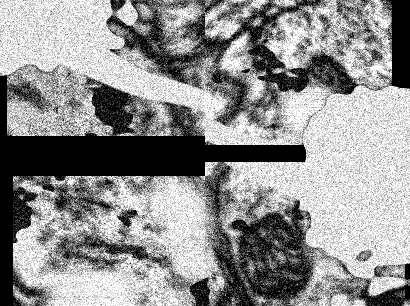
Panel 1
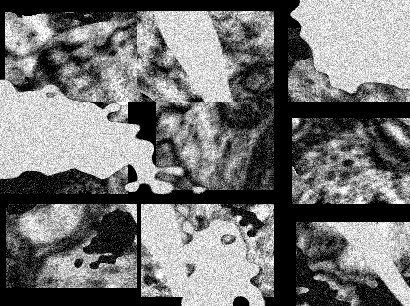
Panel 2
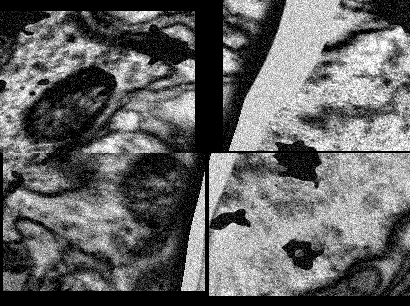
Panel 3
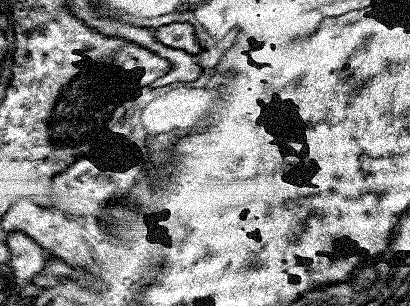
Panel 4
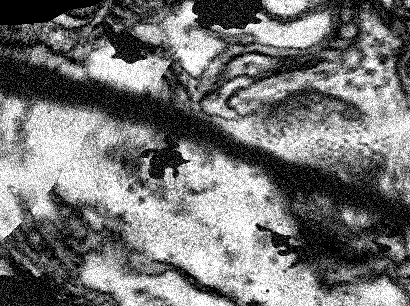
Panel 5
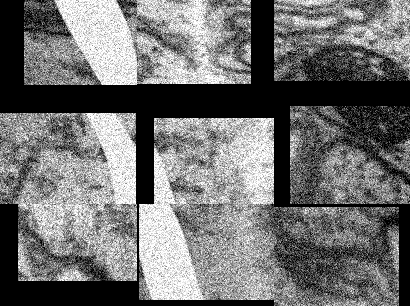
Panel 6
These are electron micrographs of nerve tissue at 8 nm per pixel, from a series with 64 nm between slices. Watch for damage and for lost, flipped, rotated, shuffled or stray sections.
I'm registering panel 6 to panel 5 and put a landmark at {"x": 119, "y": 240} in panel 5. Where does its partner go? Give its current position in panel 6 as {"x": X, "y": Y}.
{"x": 83, "y": 270}

